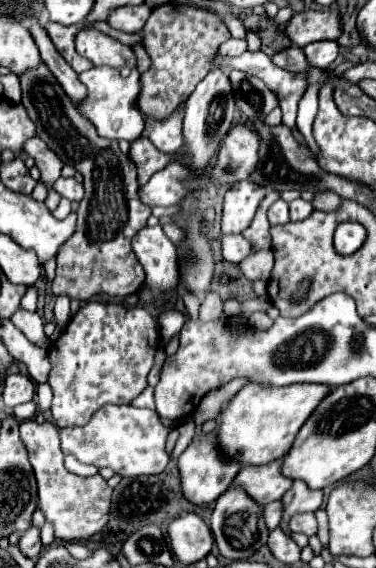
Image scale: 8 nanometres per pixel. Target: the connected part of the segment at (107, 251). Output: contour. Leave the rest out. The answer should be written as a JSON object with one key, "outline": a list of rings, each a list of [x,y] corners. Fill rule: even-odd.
{"outline":[[[44,63],[38,69],[22,73],[20,83],[22,105],[36,125],[36,135],[48,143],[62,163],[72,165],[84,175],[86,193],[78,207],[76,231],[60,247],[52,291],[80,301],[88,301],[92,295],[100,293],[110,297],[138,293],[146,275],[132,251],[132,237],[146,227],[152,207],[144,205],[138,197],[134,163],[120,151],[116,141],[100,139],[96,127],[88,125],[88,121],[78,113]]]}

